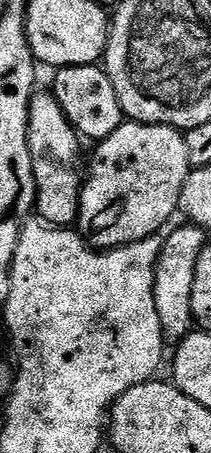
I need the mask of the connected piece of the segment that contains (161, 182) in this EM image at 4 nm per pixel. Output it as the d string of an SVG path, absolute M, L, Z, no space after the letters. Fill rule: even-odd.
M125 122L117 130L113 130L109 138L98 141L94 148L95 157L91 160L91 173L87 172L82 181L77 221L79 235L92 249L110 250L123 248L126 244L141 242L145 238L162 233L172 223L171 215L180 211L183 187L187 175L193 171L187 153L186 135L180 129L164 124Z

